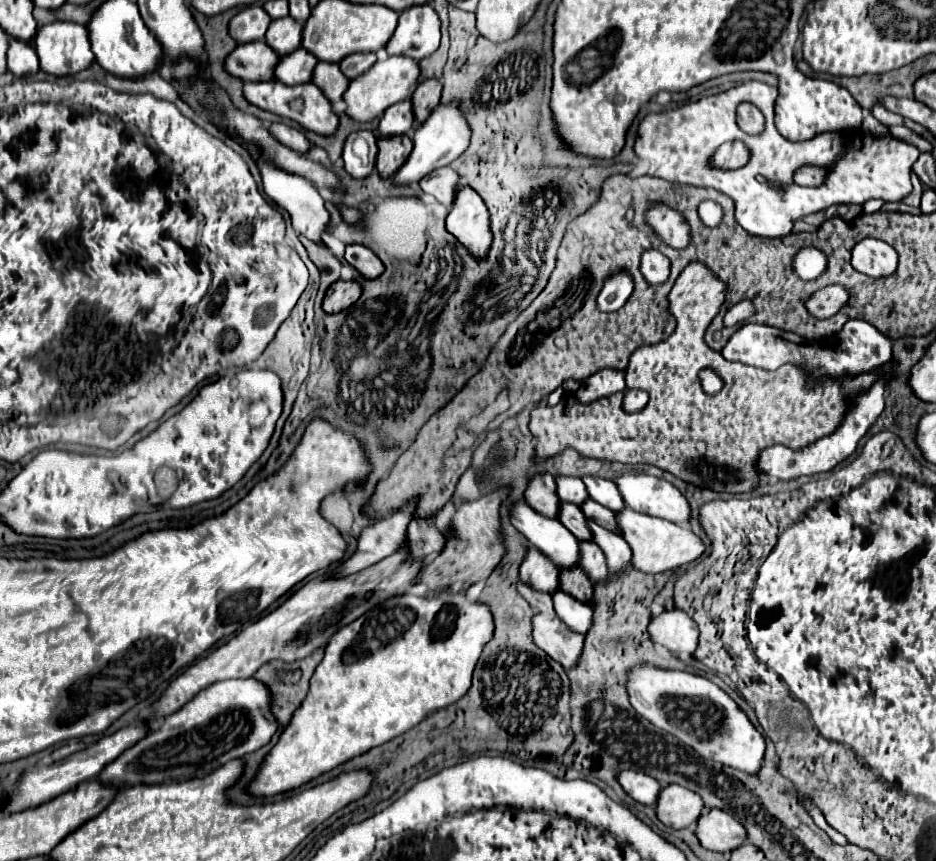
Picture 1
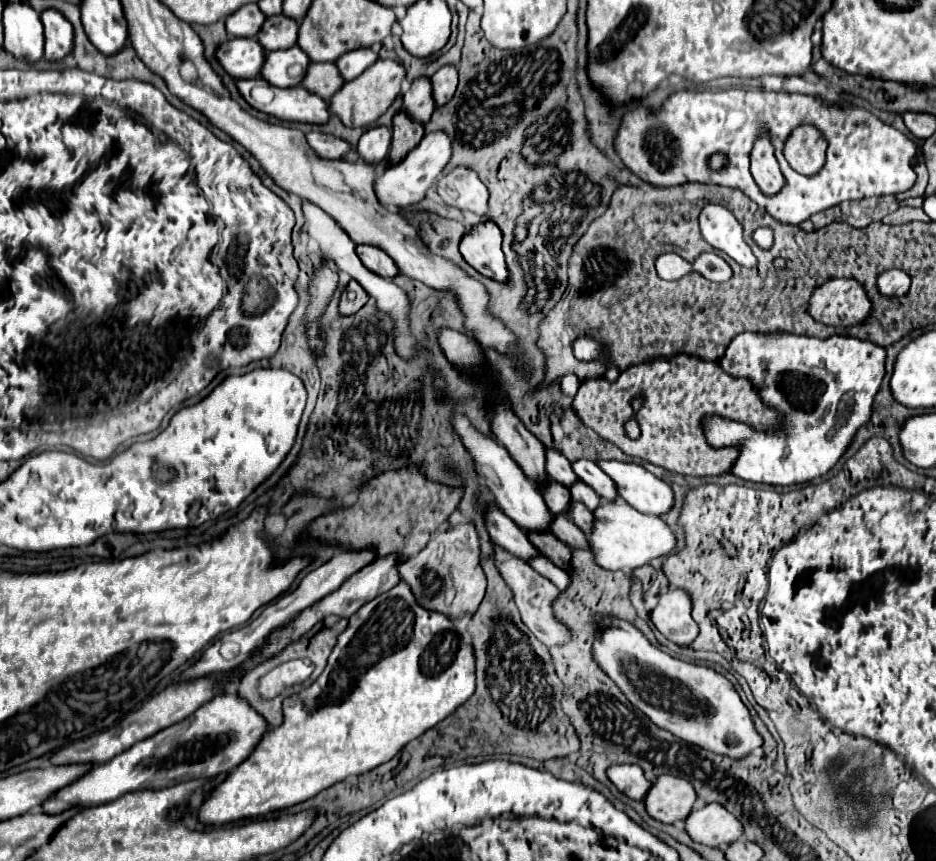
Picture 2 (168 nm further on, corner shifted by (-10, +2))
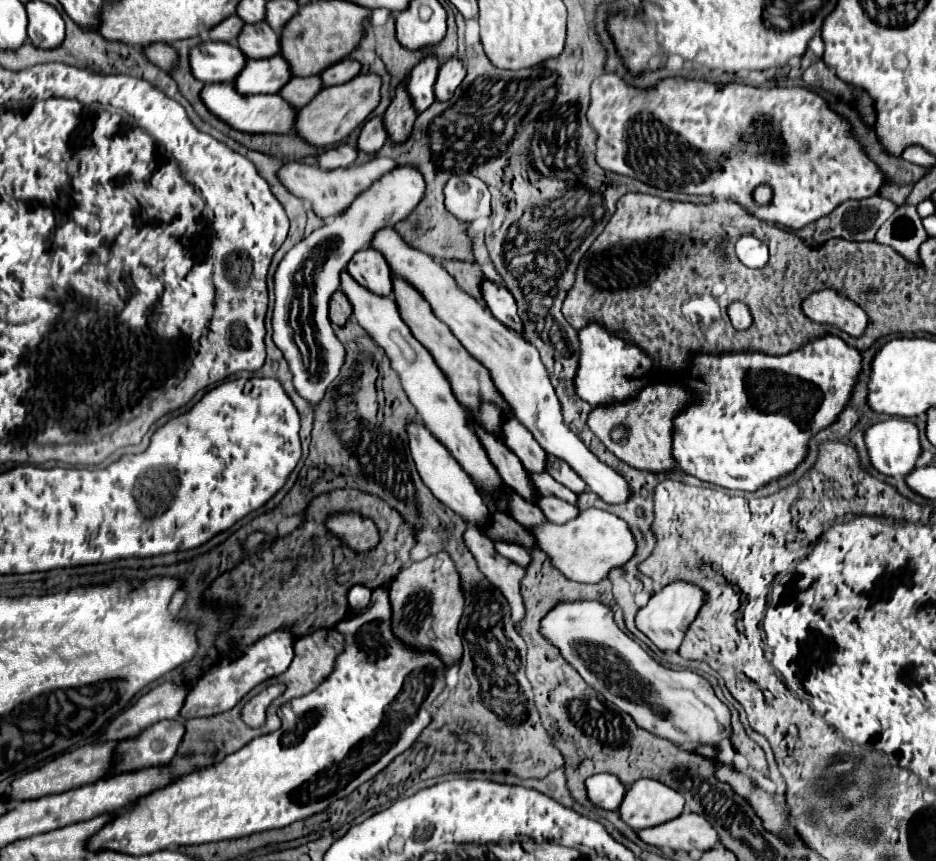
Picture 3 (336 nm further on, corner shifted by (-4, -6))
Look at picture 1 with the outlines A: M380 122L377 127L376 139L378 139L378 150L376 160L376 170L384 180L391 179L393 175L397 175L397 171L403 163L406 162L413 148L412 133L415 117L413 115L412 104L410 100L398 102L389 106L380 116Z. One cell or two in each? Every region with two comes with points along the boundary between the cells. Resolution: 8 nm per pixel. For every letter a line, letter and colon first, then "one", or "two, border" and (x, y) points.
A: two, border (410, 136), (408, 134), (401, 134), (378, 139)

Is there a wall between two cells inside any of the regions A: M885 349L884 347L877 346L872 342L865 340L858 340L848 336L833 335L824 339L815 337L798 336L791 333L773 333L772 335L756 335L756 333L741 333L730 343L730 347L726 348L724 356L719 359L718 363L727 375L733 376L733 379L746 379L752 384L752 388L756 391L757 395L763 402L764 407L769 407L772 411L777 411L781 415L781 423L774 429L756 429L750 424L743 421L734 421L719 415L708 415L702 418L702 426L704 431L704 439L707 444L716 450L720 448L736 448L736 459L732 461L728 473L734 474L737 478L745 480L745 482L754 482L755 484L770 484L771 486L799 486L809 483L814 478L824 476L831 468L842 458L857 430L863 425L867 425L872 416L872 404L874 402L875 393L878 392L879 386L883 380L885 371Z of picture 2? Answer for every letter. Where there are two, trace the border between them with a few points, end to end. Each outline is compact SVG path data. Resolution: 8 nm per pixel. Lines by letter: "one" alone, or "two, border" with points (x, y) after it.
A: one

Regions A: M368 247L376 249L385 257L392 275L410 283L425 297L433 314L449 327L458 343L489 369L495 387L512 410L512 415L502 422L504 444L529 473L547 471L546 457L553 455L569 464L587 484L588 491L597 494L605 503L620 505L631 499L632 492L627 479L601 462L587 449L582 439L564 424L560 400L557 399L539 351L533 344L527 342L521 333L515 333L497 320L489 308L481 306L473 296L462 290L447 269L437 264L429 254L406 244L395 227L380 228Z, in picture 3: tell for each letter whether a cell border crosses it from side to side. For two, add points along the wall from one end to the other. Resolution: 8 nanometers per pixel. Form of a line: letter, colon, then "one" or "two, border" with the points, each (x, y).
A: two, border (512, 414), (531, 434), (548, 454)

